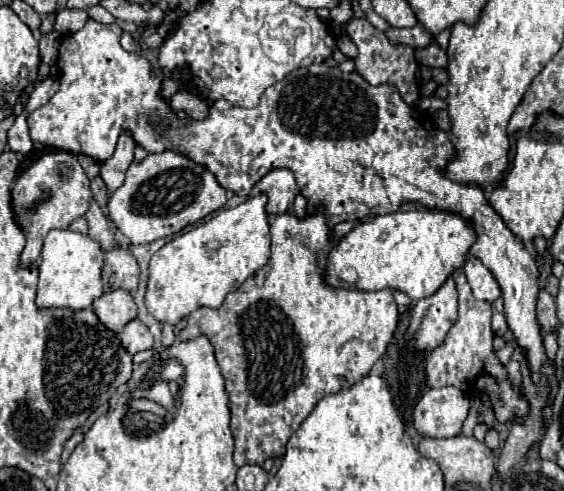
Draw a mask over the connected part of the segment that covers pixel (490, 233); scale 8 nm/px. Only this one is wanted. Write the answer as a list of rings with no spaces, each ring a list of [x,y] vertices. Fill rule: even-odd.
[[[87,19],[85,27],[69,37],[63,37],[59,47],[59,91],[37,111],[27,117],[31,139],[49,147],[71,151],[75,155],[83,153],[97,163],[103,163],[113,157],[115,145],[121,133],[129,133],[137,145],[147,153],[177,151],[191,161],[207,167],[219,185],[227,191],[233,191],[239,197],[247,197],[251,187],[271,169],[287,167],[295,173],[297,185],[305,199],[309,201],[309,211],[317,205],[325,205],[325,215],[329,225],[343,221],[355,221],[363,217],[387,215],[397,211],[399,205],[407,201],[423,203],[429,209],[443,209],[469,219],[477,231],[477,243],[471,247],[471,255],[479,257],[483,265],[493,273],[501,287],[505,303],[507,327],[513,333],[515,343],[525,351],[531,381],[535,385],[543,383],[543,361],[545,345],[541,325],[537,321],[537,297],[539,297],[539,271],[533,255],[523,247],[523,243],[507,229],[503,219],[485,199],[479,185],[473,183],[455,183],[445,177],[439,167],[447,167],[455,159],[455,145],[445,131],[441,131],[431,117],[417,107],[407,105],[395,87],[391,85],[369,85],[357,71],[343,73],[339,67],[329,67],[325,63],[309,65],[307,69],[295,69],[283,81],[265,89],[261,103],[253,109],[231,107],[229,111],[209,109],[209,115],[201,121],[197,119],[179,119],[171,109],[169,101],[163,99],[163,77],[153,71],[153,65],[135,53],[127,53],[121,43],[121,29],[113,25],[103,25],[93,19]]]

